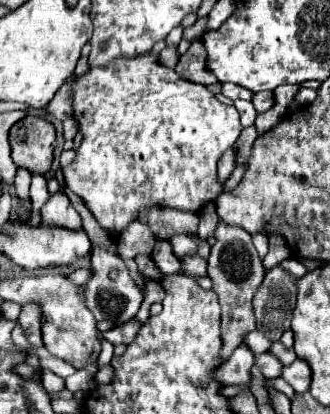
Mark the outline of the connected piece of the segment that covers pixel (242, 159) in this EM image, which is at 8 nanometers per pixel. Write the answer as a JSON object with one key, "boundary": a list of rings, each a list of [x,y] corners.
{"boundary":[[[254,125],[244,128],[235,143],[235,163],[243,165],[247,169],[247,159],[251,155],[251,147],[258,138],[258,133]]]}

